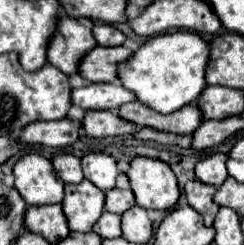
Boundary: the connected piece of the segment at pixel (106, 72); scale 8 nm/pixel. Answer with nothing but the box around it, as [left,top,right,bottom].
[78,46,132,82]

